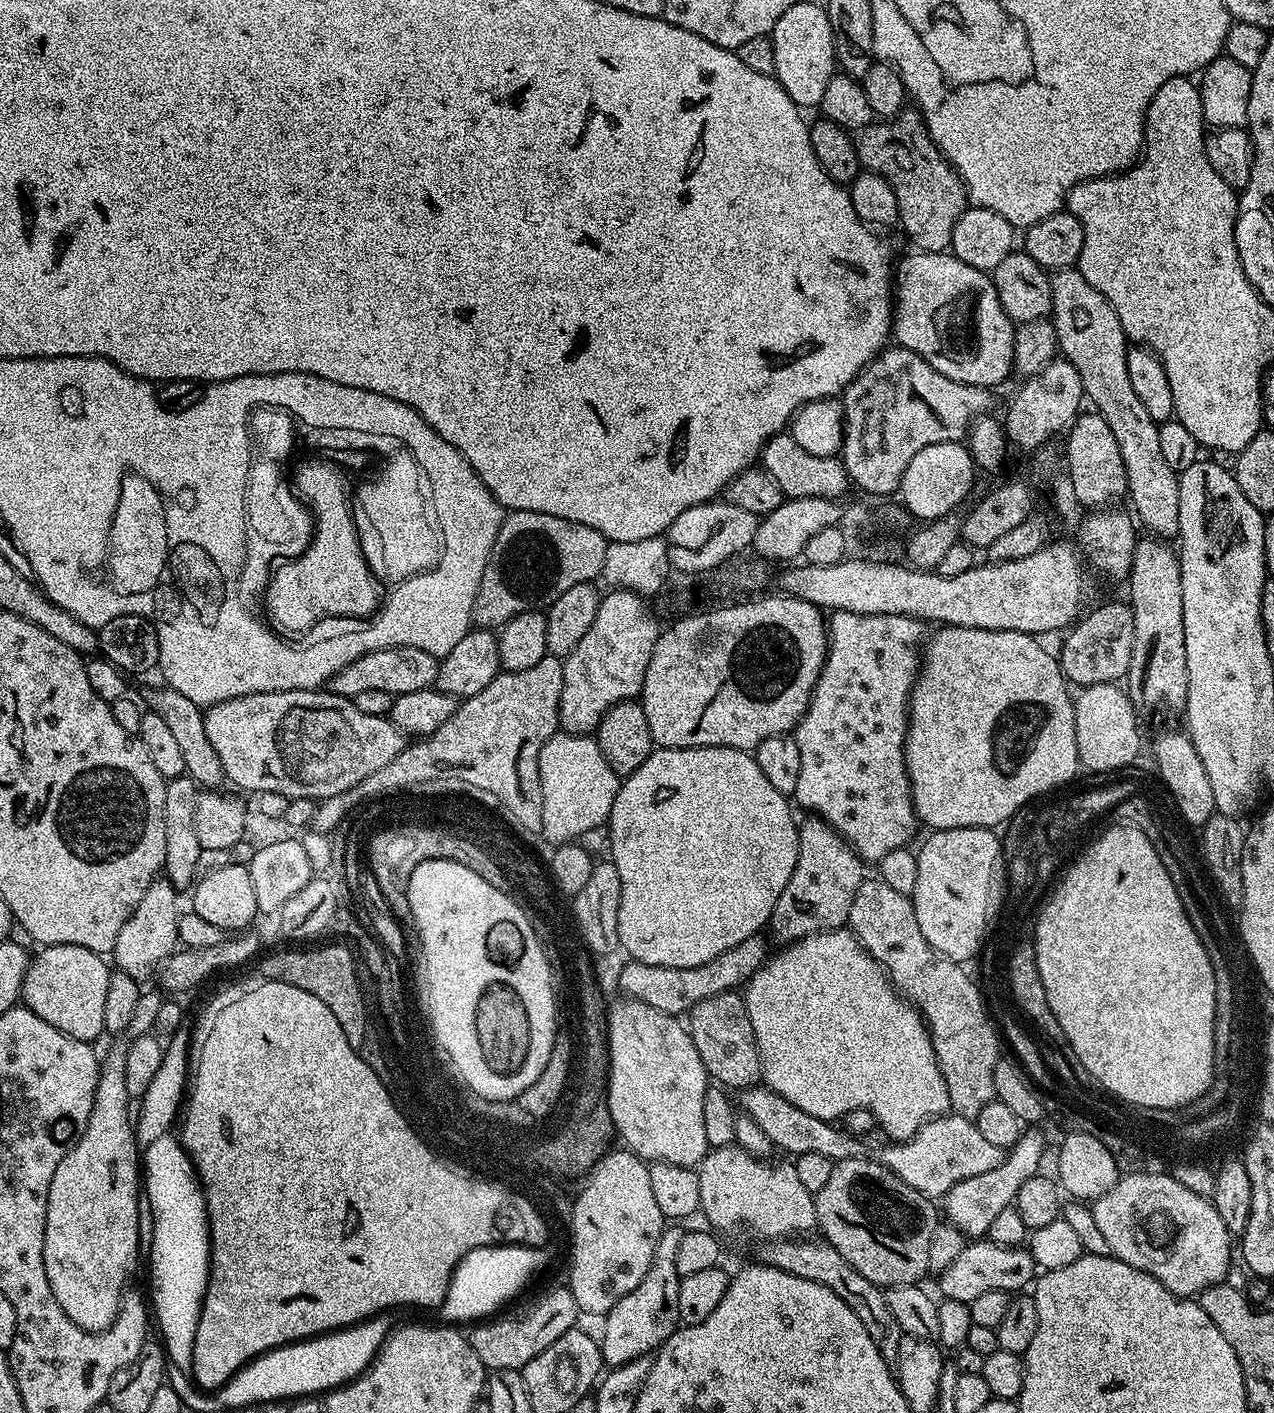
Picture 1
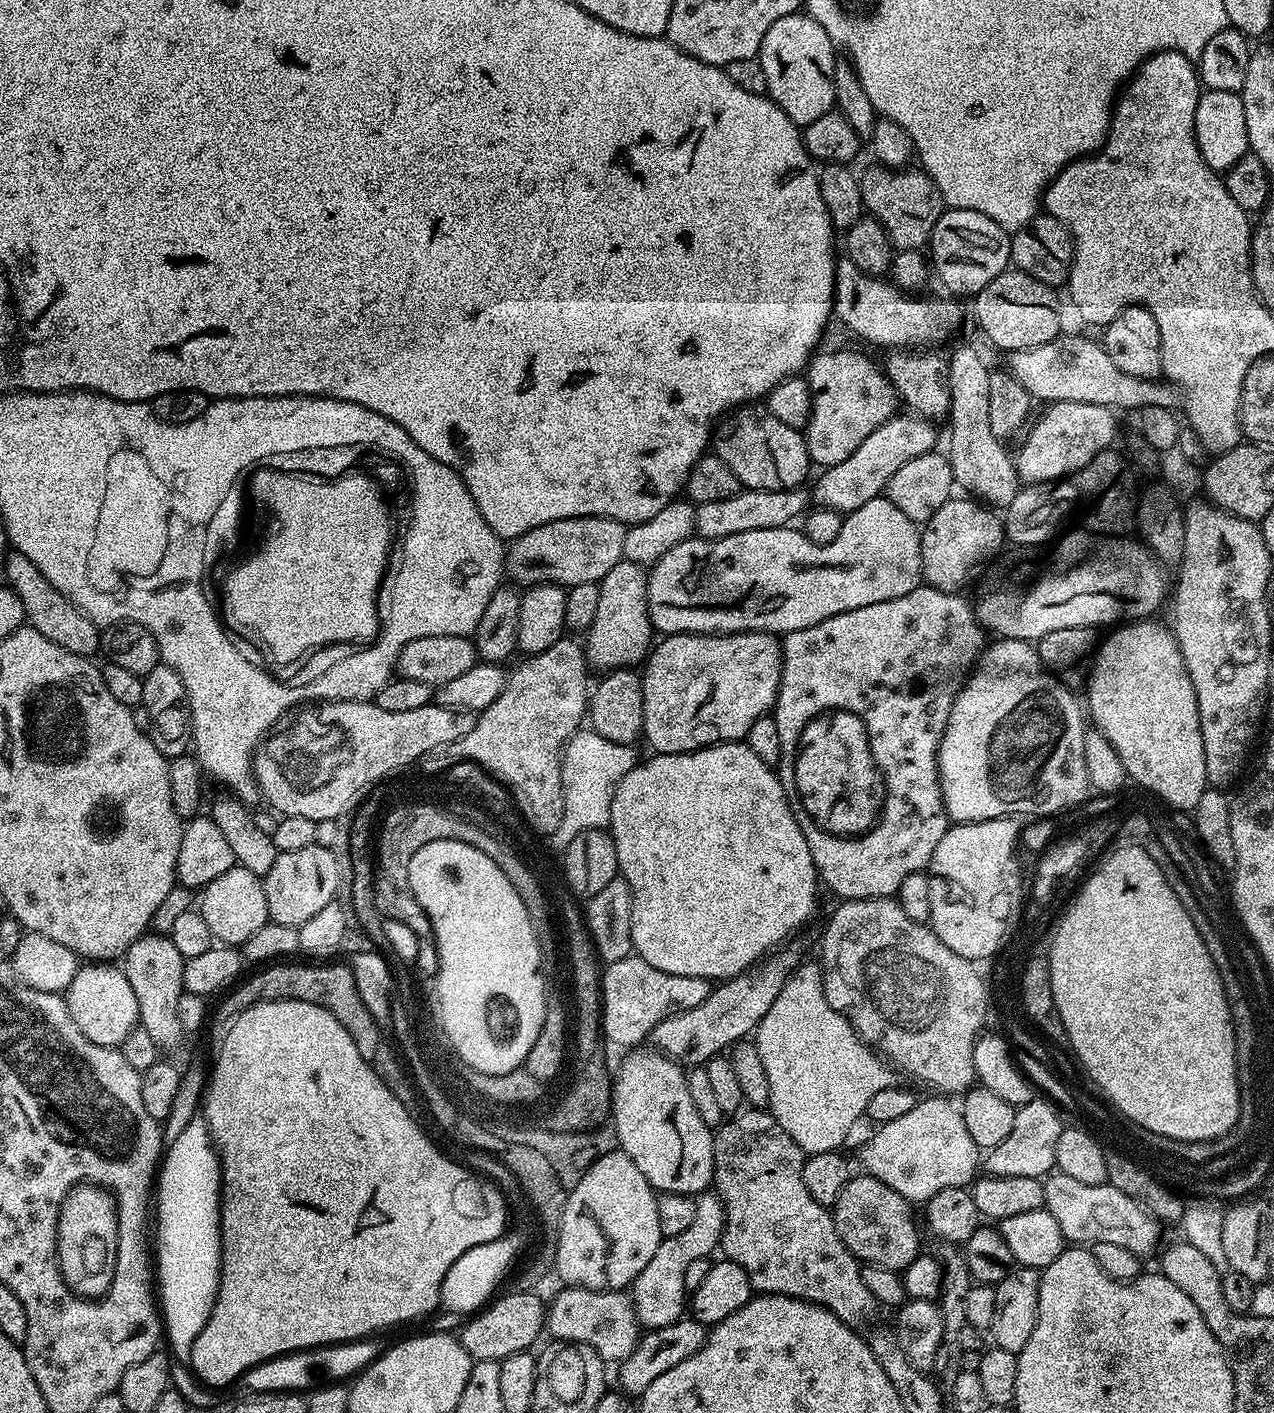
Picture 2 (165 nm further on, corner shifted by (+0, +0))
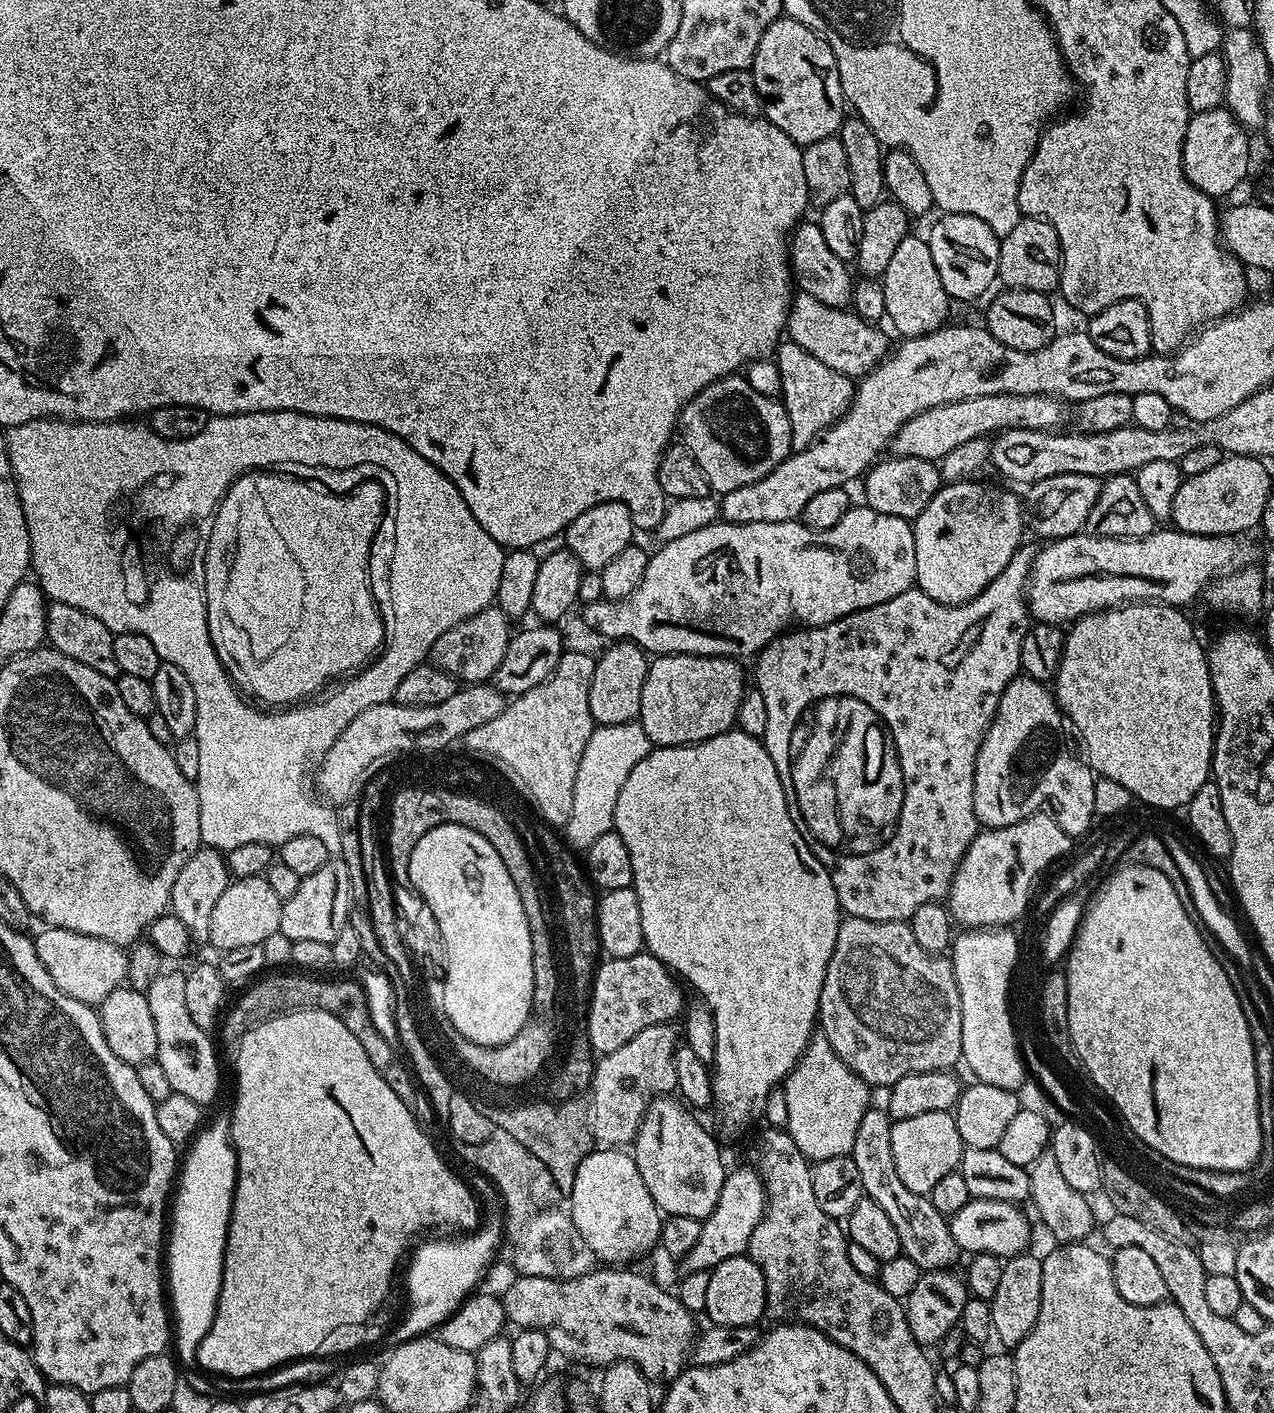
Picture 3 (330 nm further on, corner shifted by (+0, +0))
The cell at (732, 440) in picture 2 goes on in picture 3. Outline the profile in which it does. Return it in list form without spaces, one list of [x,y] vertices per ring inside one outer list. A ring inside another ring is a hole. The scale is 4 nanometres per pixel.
[[[740,374],[723,376],[700,391],[680,411],[679,439],[690,450],[694,462],[702,466],[706,482],[713,493],[738,490],[758,478],[766,478],[792,455],[790,418],[777,397],[758,394],[754,386]]]

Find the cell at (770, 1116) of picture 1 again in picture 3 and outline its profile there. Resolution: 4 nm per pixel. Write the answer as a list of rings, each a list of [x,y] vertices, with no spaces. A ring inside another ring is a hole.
[[[931,1112],[930,1114],[918,1114],[918,1118],[906,1118],[898,1120],[892,1126],[892,1145],[894,1146],[894,1166],[898,1166],[898,1174],[902,1183],[909,1190],[930,1194],[935,1184],[946,1178],[946,1174],[957,1171],[960,1159],[964,1156],[965,1146],[958,1134],[956,1118],[952,1112]]]

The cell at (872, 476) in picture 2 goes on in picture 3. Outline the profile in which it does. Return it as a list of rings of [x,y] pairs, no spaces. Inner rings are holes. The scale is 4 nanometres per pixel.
[[[986,394],[978,398],[966,398],[942,406],[934,406],[918,414],[898,430],[890,445],[891,451],[898,456],[926,458],[941,461],[962,443],[979,436],[991,437],[993,434],[1008,431],[1009,428],[1029,428],[1046,432],[1059,429],[1064,420],[1065,401],[1054,396],[1042,394]]]

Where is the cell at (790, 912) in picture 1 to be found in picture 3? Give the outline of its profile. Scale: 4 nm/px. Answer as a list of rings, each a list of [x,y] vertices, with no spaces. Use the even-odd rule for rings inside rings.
[[[672,1022],[655,1024],[654,1026],[646,1026],[646,1030],[642,1030],[642,1034],[634,1034],[634,1038],[630,1038],[630,1042],[626,1042],[626,1046],[622,1046],[613,1052],[603,1053],[595,1061],[590,1087],[590,1127],[593,1137],[601,1145],[628,1146],[635,1141],[636,1131],[640,1128],[644,1112],[657,1095],[656,1088],[664,1088],[660,1090],[675,1089],[674,1054],[677,1047],[677,1025]]]

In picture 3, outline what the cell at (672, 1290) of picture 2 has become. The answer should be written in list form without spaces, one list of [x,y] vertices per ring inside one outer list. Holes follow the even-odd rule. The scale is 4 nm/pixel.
[[[745,1166],[736,1168],[725,1175],[722,1182],[722,1194],[718,1194],[718,1206],[702,1222],[702,1234],[698,1234],[698,1242],[679,1261],[680,1272],[708,1272],[717,1268],[726,1258],[734,1258],[747,1253],[750,1234],[754,1234],[754,1226],[764,1216],[766,1193],[764,1182],[755,1168]]]

